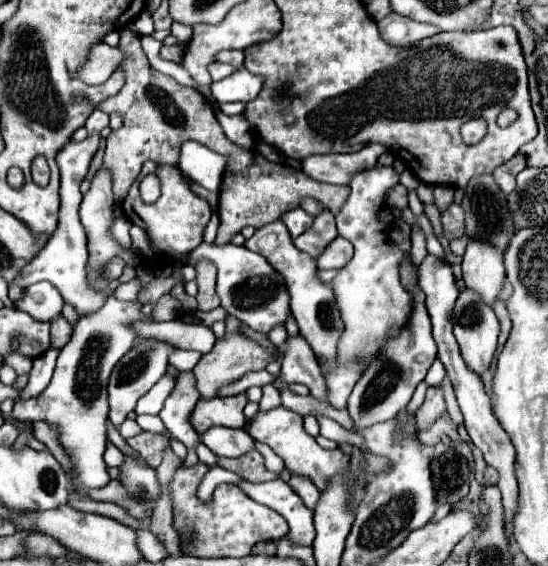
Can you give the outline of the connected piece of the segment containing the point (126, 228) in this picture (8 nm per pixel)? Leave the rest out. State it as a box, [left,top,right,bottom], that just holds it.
[111,218,131,249]

